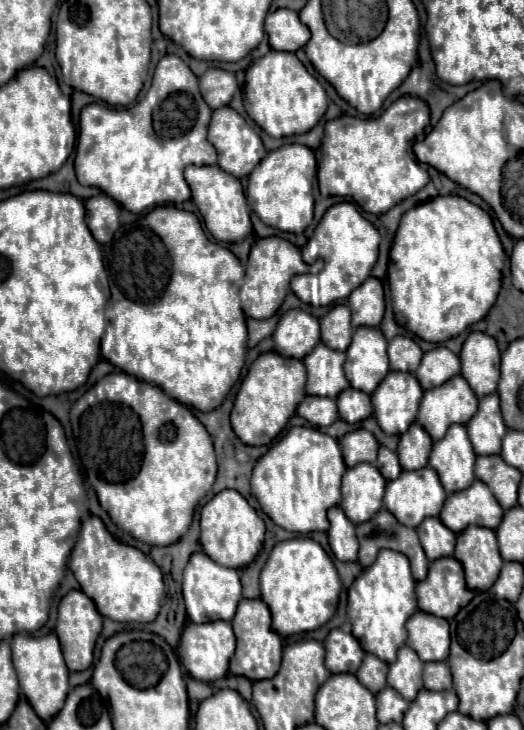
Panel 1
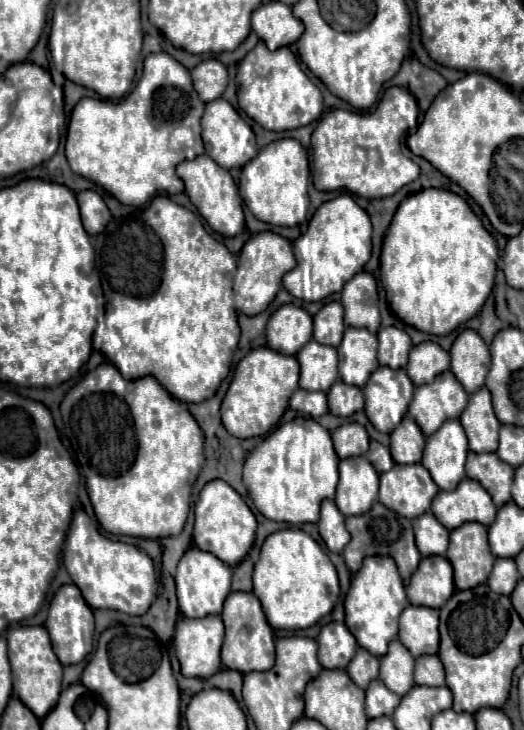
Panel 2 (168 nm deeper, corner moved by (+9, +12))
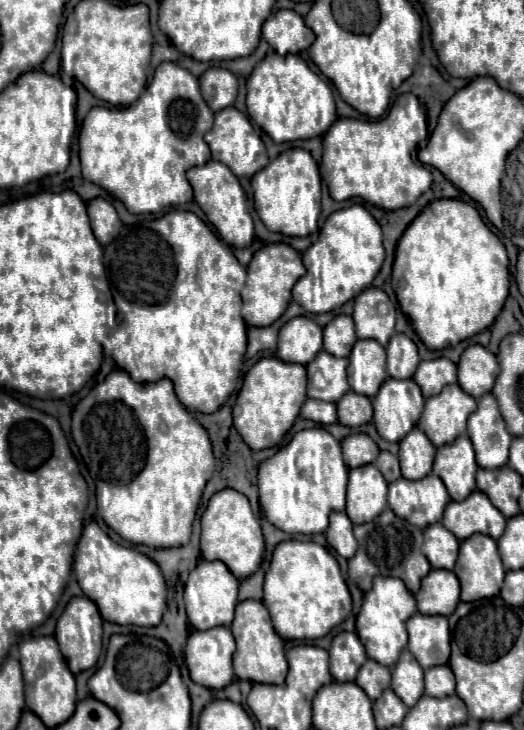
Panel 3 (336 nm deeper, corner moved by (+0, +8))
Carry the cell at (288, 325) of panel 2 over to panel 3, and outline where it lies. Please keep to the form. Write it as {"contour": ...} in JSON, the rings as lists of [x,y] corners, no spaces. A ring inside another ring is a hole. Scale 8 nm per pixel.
{"contour":[[[298,316],[280,328],[278,336],[278,356],[284,362],[294,362],[306,366],[312,356],[322,350],[322,328],[306,318]]]}

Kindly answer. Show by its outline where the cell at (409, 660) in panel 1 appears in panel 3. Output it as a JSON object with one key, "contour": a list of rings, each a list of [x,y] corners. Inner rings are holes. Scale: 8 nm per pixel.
{"contour":[[[408,650],[400,654],[398,664],[392,668],[392,690],[408,708],[424,694],[424,670]]]}

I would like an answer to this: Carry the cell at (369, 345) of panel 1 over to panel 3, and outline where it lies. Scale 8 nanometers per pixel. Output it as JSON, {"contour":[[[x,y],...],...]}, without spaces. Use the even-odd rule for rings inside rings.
{"contour":[[[356,340],[348,360],[350,388],[368,398],[374,398],[380,384],[388,378],[384,346],[376,344],[376,340]]]}

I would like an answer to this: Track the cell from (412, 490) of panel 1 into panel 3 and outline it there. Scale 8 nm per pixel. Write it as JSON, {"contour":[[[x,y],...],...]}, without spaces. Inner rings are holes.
{"contour":[[[428,474],[422,480],[400,478],[388,486],[388,506],[392,512],[418,528],[440,522],[448,502],[450,496],[444,482],[434,474]]]}

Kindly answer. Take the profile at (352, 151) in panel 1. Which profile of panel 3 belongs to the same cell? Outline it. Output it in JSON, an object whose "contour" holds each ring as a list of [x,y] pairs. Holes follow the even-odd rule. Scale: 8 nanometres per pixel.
{"contour":[[[402,94],[390,112],[384,116],[384,120],[354,120],[354,118],[338,118],[332,128],[324,134],[324,156],[320,164],[322,180],[328,184],[330,196],[334,200],[350,200],[350,198],[362,198],[378,208],[384,210],[398,210],[412,206],[432,184],[432,174],[424,166],[418,166],[412,160],[412,150],[416,150],[423,140],[426,140],[429,132],[426,124],[426,110],[418,104],[418,98],[414,94]]]}

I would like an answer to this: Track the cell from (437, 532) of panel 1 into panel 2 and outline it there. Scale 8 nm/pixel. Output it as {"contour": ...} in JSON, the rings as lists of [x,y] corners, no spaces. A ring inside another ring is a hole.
{"contour":[[[431,512],[417,516],[413,520],[413,530],[415,530],[415,542],[417,542],[421,556],[445,554],[447,544],[449,544],[449,530],[443,524],[439,524],[439,520],[435,520]]]}

